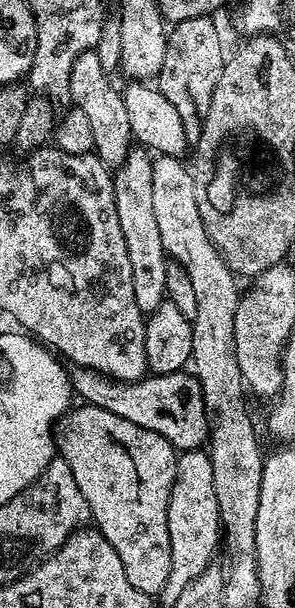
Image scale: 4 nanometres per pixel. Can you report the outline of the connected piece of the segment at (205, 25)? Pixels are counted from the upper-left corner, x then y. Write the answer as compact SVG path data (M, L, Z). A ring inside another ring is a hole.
M203 16L186 18L186 22L174 25L168 32L166 58L162 58L158 77L158 89L178 110L185 132L192 142L200 136L206 110L210 110L214 86L218 86L218 74L222 74L222 66L226 59L224 44L220 41L220 32L216 29L214 21L212 16Z

